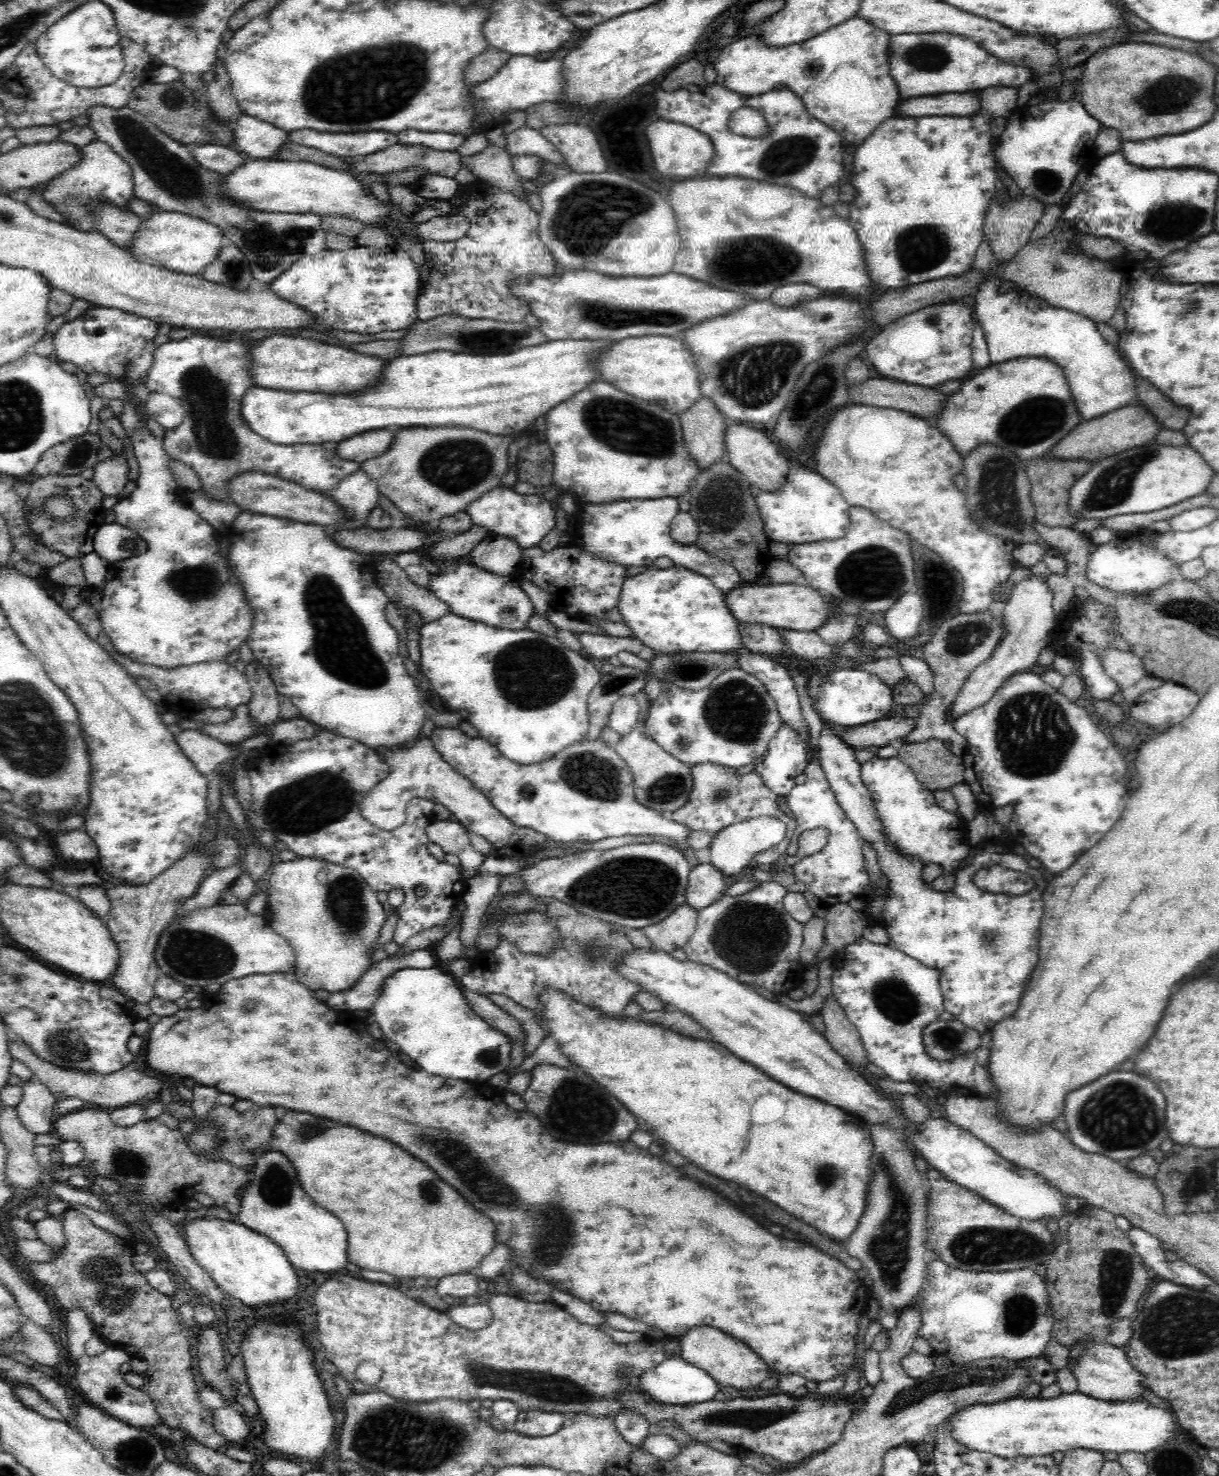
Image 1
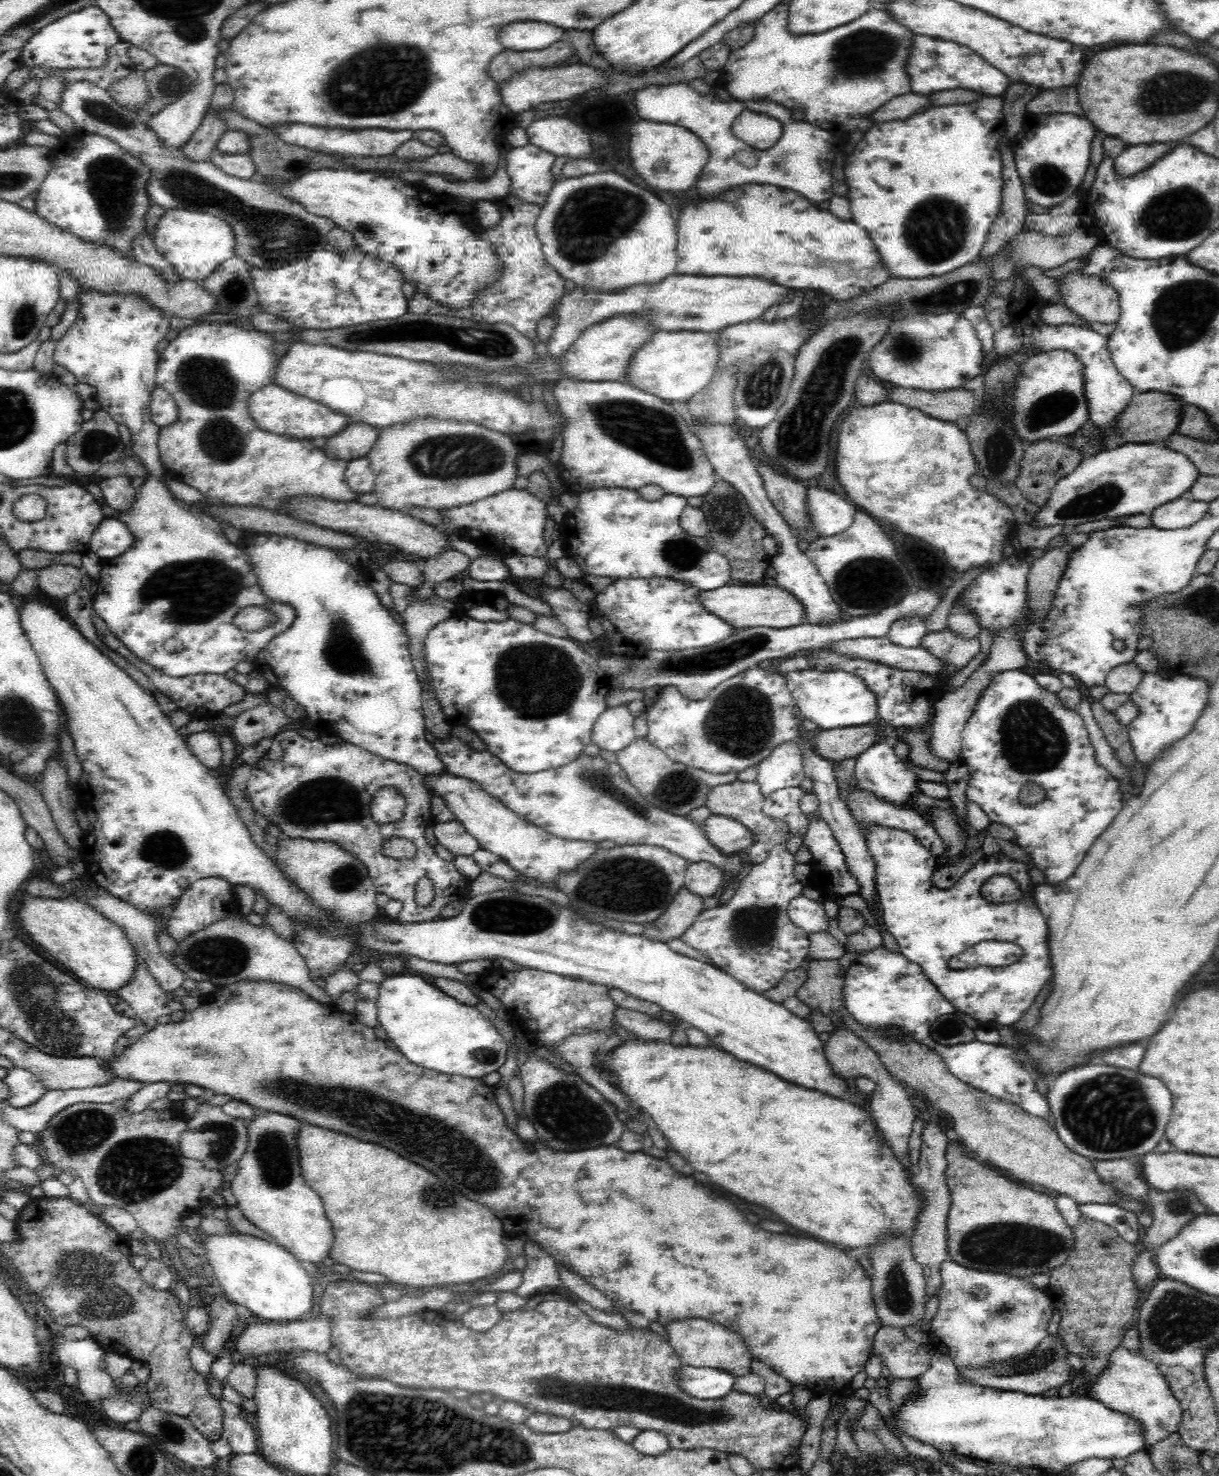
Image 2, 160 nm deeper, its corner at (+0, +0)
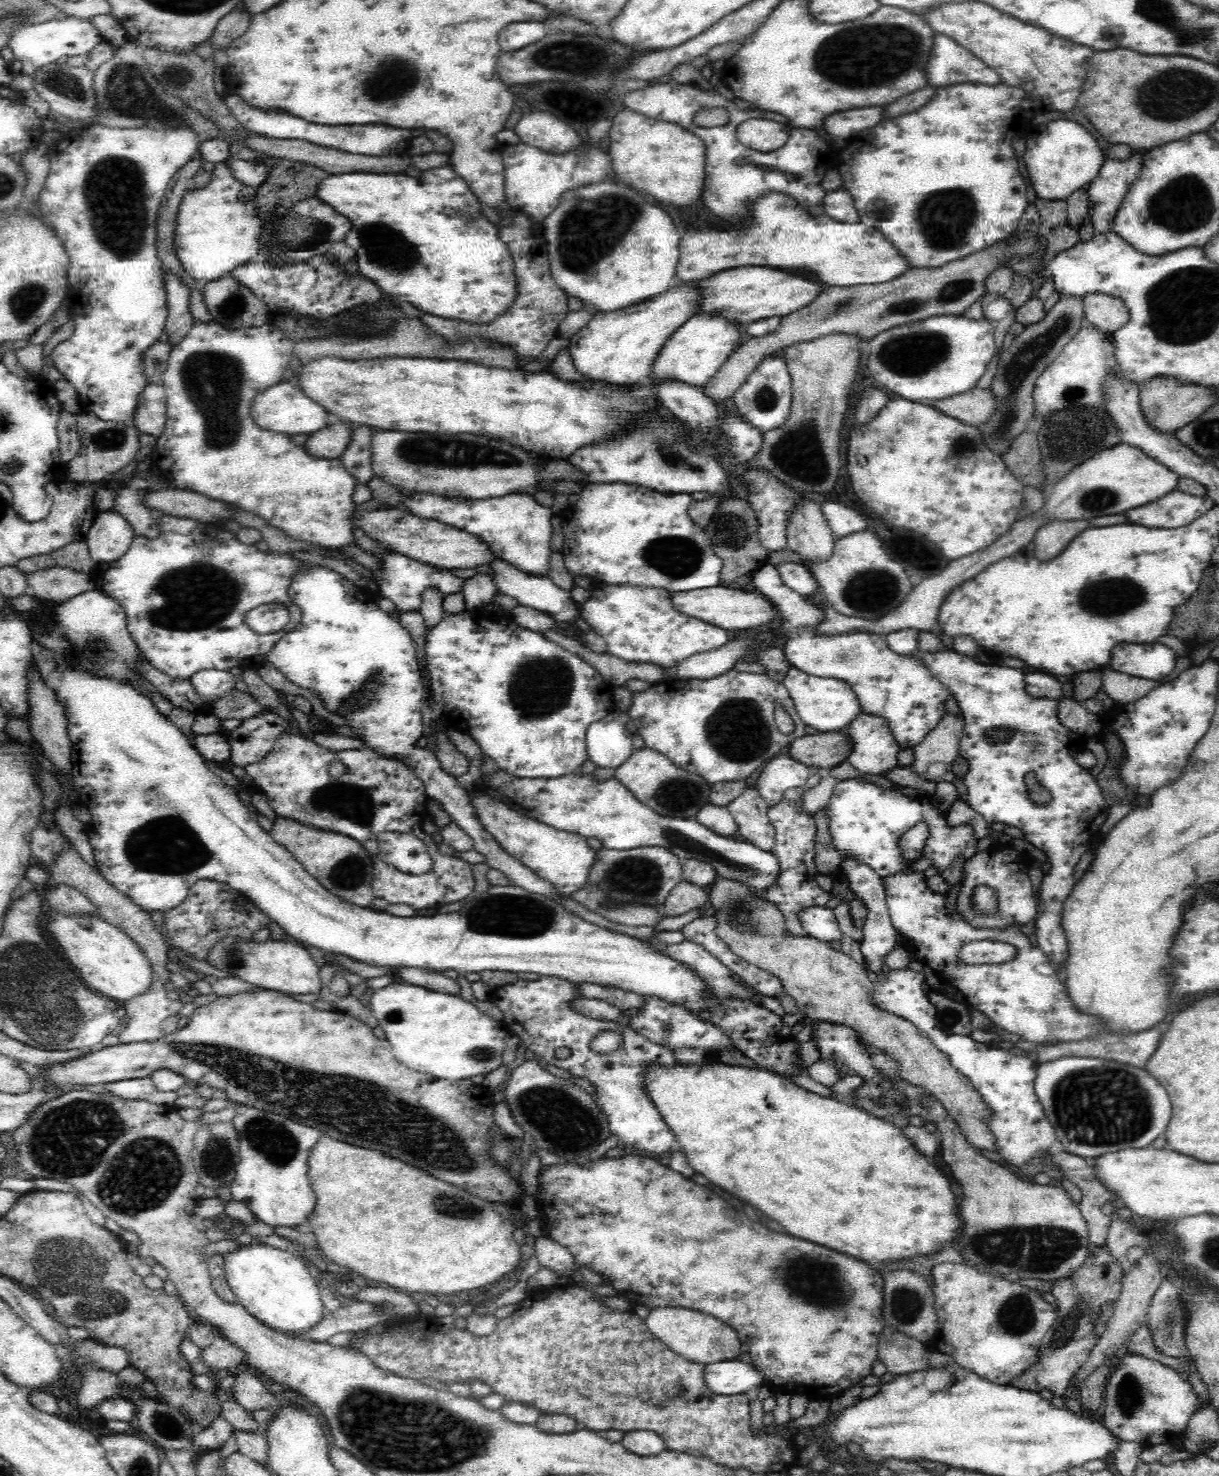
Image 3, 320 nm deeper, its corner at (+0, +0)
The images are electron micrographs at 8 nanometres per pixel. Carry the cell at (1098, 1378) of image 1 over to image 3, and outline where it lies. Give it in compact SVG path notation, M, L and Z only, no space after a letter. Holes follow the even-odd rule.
M1123 1353L1121 1363L1105 1384L1102 1418L1104 1424L1120 1441L1137 1442L1144 1448L1164 1444L1164 1442L1176 1445L1182 1440L1188 1421L1194 1413L1198 1412L1200 1400L1184 1374L1148 1357Z

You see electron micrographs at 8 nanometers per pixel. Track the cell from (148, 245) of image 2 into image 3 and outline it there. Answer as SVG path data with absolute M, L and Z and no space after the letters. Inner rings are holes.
M165 271L165 287L168 305L168 316L165 322L163 334L168 337L168 345L172 348L178 342L184 340L189 330L196 323L188 310L188 285L174 275Z

